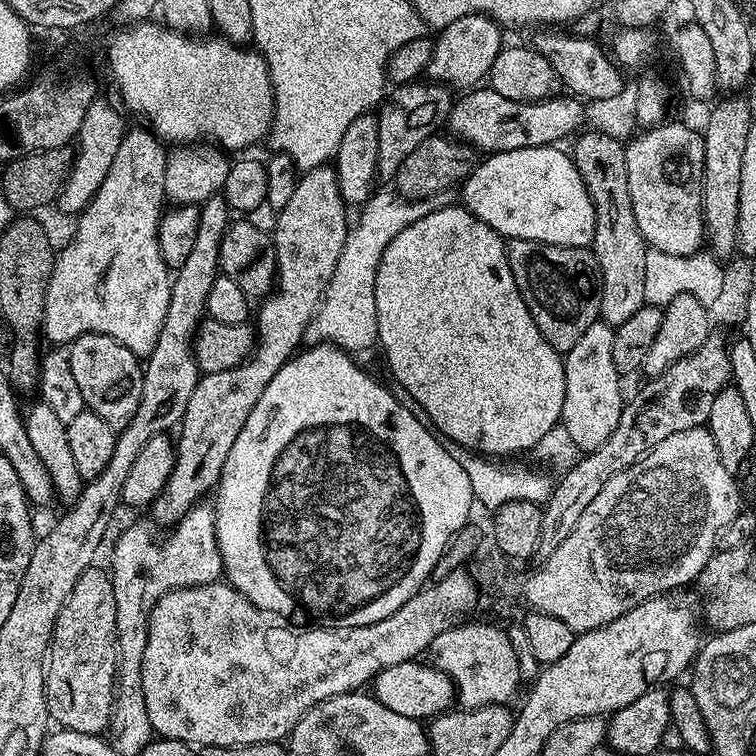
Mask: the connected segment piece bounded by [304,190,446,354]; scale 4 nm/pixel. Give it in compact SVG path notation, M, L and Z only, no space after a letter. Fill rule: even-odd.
M375 191L372 197L359 209L360 221L353 223L348 229L346 246L342 246L342 254L338 258L338 266L334 268L334 278L324 295L324 301L316 311L316 317L304 335L309 345L335 344L349 354L364 352L367 348L376 348L378 334L378 306L375 305L376 279L378 266L382 262L382 254L406 226L418 222L435 208L445 207L443 195L433 196L431 200L408 200L399 191Z

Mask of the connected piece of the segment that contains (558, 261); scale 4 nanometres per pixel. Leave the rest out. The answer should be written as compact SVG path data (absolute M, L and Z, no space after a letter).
M526 238L508 240L508 261L510 270L514 274L514 282L518 282L518 290L534 318L538 322L538 330L554 346L554 350L561 354L574 350L578 338L586 334L586 330L600 315L600 267L596 264L596 258L588 248L571 248L570 246L554 246L534 242Z

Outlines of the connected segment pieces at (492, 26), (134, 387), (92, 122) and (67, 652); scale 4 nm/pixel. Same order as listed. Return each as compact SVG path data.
M472 12L469 16L450 22L450 26L443 28L435 37L434 58L430 62L427 75L433 81L453 89L468 90L479 85L487 77L490 66L494 66L494 58L498 58L500 53L500 32L501 25L482 12Z
M87 332L72 341L67 349L70 362L70 374L78 382L78 390L82 390L85 409L98 418L106 421L111 428L117 430L134 418L134 410L138 410L138 402L142 402L142 378L144 370L141 357L134 355L129 348L122 346L114 338L106 334Z
M103 98L93 100L86 110L86 118L82 119L82 126L74 139L75 160L69 170L68 180L64 184L58 197L58 205L64 212L79 214L94 198L94 194L102 186L106 174L110 174L110 166L118 155L118 146L122 146L122 138L126 131L126 123L120 117L121 109L107 104Z
M93 566L74 582L74 590L66 598L52 631L44 673L44 697L48 715L57 720L60 728L85 732L91 736L103 733L112 720L112 707L116 701L116 603L114 586L107 567Z

